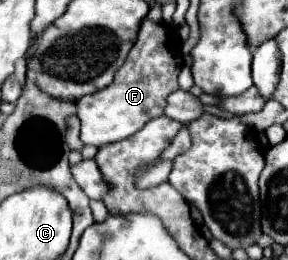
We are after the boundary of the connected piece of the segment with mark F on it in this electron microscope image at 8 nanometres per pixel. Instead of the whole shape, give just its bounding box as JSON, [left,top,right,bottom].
[76,19,184,147]

